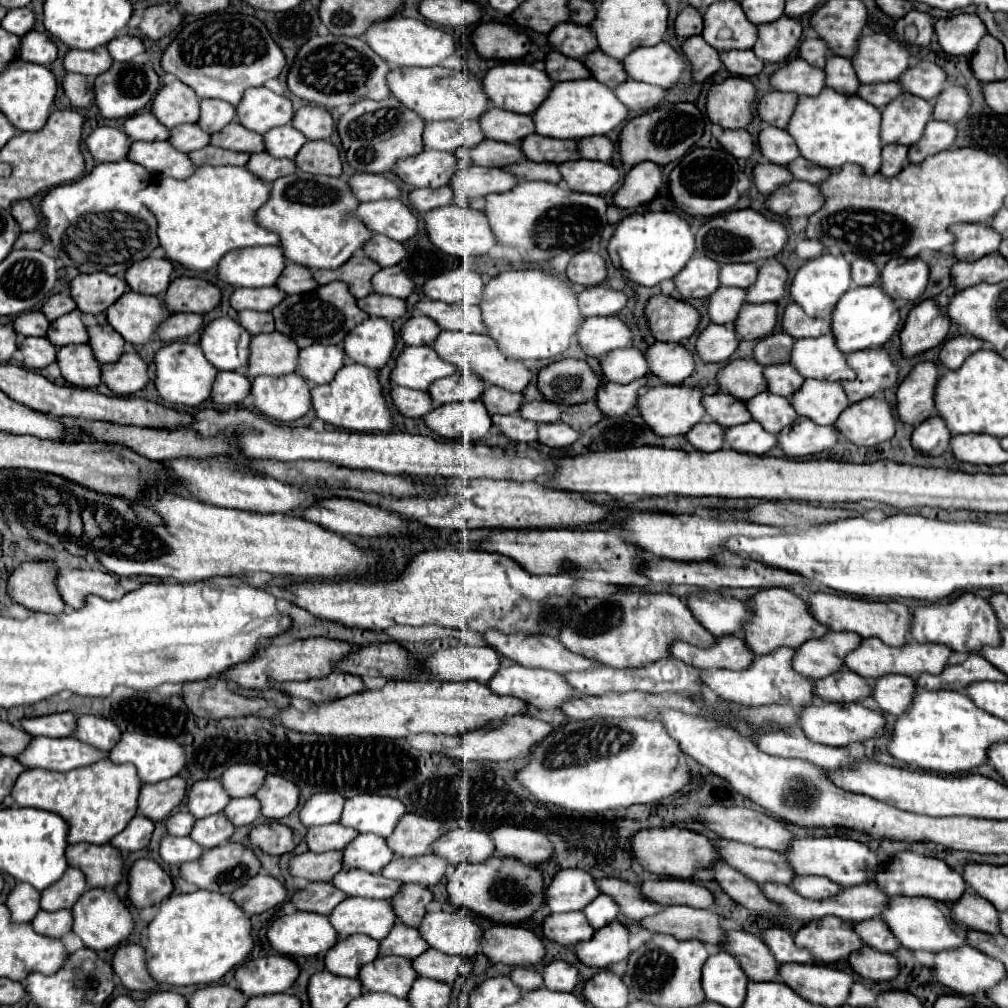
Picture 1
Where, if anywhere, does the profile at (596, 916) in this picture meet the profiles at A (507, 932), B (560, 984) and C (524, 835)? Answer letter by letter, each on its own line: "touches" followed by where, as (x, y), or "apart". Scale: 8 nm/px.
A: apart
B: apart
C: apart

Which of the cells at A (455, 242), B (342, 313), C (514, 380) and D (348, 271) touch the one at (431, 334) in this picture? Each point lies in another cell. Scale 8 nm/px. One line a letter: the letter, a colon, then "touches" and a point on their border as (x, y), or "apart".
A: apart
B: apart
C: touches (436, 338)
D: apart

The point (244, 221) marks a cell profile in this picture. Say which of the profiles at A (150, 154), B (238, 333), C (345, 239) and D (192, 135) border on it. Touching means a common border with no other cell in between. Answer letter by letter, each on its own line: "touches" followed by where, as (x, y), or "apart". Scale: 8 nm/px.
A: touches (175, 178)
B: apart
C: touches (261, 224)
D: apart

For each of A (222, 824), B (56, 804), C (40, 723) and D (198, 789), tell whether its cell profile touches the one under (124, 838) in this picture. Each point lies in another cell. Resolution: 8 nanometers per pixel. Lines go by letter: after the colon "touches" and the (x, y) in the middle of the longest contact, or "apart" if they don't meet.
A: apart
B: touches (123, 828)
C: apart
D: apart

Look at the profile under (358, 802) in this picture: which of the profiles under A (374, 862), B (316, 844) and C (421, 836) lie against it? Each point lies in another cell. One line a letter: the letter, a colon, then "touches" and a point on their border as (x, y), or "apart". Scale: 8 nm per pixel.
A: touches (374, 834)
B: touches (350, 826)
C: touches (396, 826)

